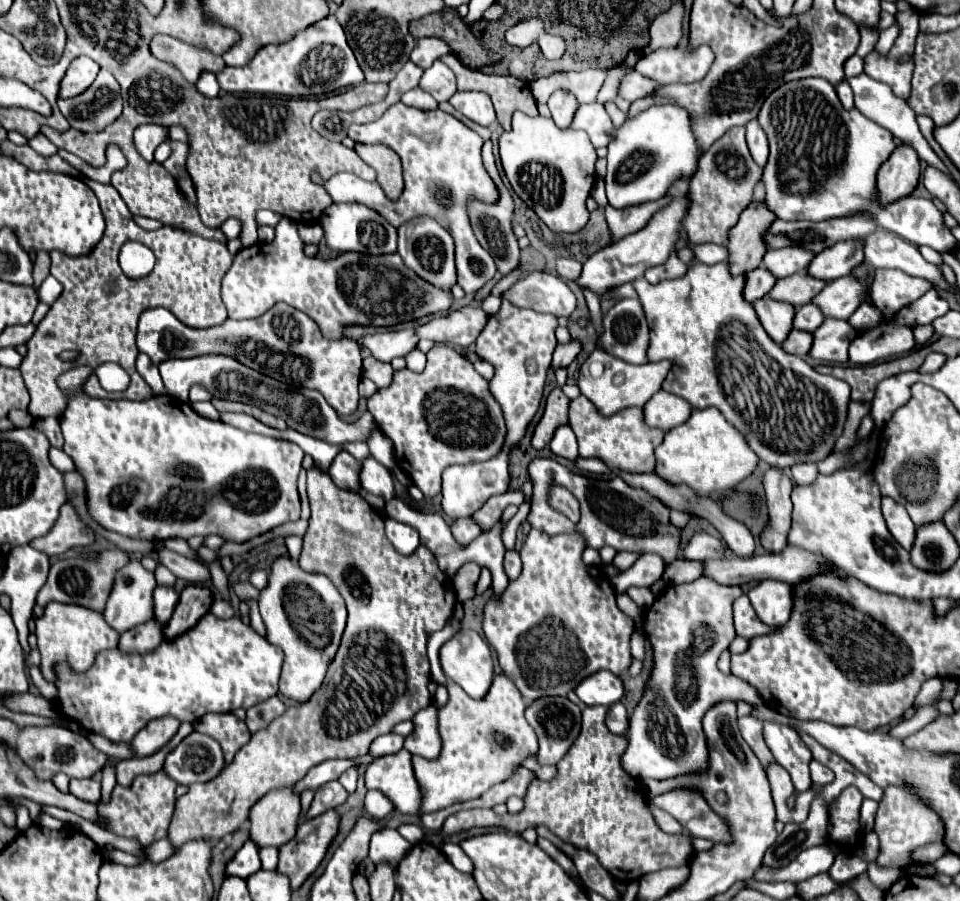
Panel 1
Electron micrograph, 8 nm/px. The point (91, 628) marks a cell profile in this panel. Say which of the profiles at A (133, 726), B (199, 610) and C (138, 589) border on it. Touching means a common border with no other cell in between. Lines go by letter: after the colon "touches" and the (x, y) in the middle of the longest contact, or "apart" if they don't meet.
A: touches (84, 670)
B: apart
C: touches (109, 624)

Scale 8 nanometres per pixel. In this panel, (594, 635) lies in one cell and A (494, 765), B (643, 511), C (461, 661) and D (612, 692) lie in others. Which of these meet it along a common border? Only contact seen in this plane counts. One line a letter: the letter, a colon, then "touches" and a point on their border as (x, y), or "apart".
A: touches (517, 688)
B: touches (561, 533)
C: touches (487, 643)
D: touches (596, 672)

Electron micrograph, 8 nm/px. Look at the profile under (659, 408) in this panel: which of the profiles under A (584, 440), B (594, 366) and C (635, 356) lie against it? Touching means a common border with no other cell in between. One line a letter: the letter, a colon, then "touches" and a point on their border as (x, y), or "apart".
A: touches (648, 426)
B: touches (651, 397)
C: apart

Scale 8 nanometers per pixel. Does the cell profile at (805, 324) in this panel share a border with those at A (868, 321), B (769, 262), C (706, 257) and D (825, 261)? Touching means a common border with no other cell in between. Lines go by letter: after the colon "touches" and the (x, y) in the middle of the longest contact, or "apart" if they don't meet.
A: apart
B: apart
C: apart
D: apart

